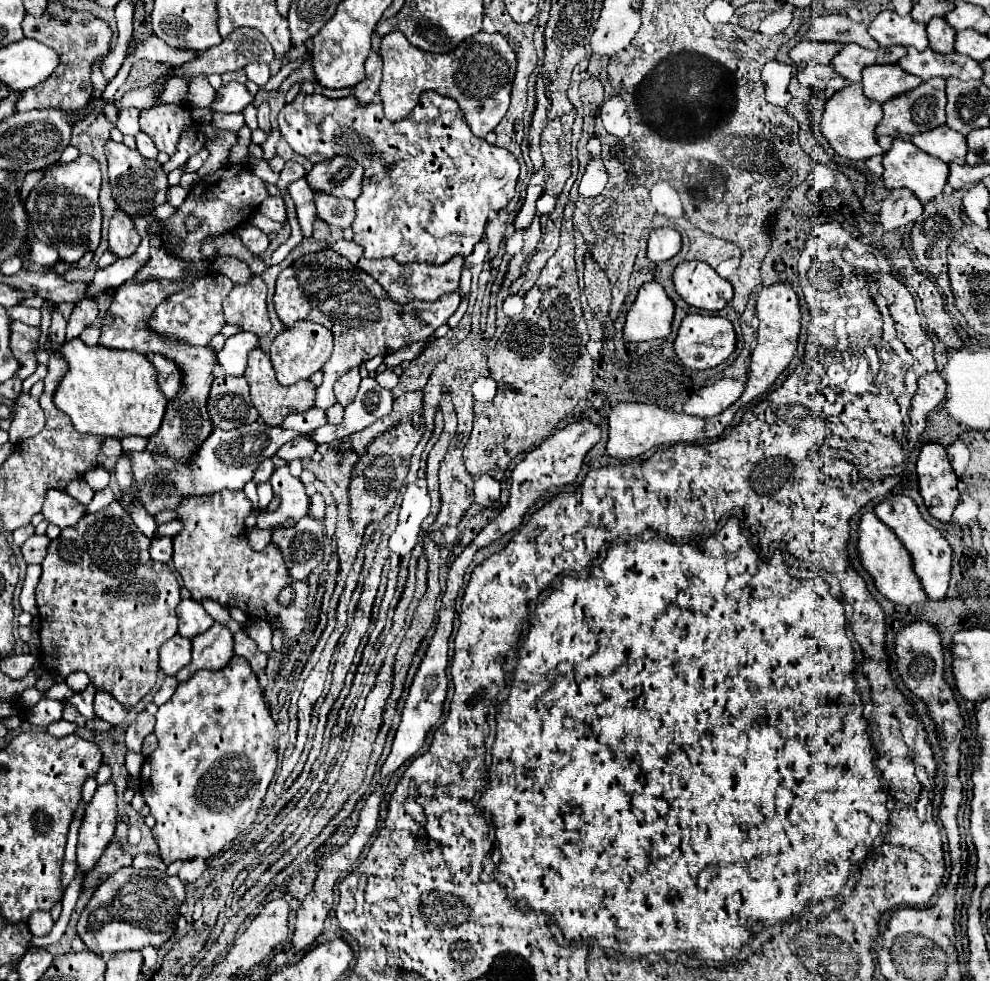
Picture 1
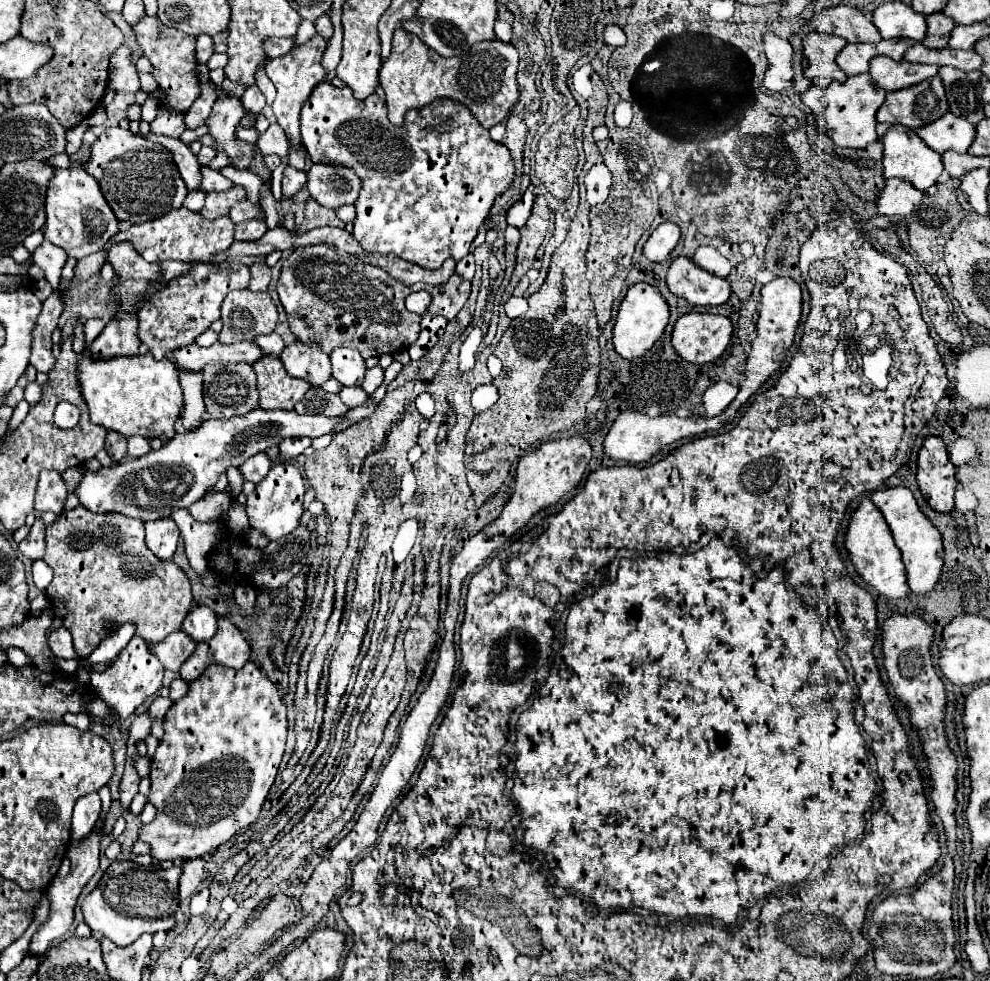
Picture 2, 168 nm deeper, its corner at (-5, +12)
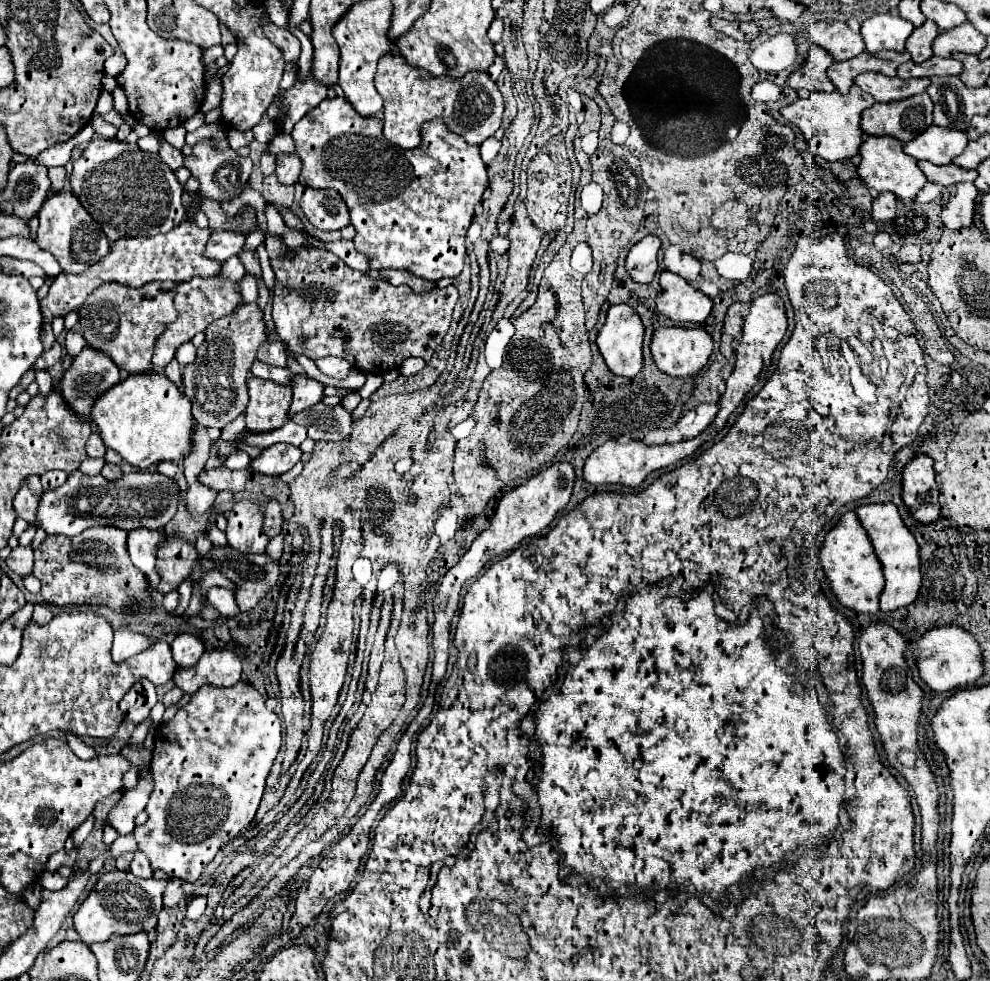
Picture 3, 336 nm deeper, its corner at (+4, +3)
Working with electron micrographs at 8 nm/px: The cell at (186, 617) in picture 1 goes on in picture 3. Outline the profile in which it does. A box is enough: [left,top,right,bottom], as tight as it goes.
[170,634,206,668]

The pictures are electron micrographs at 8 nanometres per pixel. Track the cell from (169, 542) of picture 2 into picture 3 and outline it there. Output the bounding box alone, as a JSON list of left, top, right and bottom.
[128,530,164,586]

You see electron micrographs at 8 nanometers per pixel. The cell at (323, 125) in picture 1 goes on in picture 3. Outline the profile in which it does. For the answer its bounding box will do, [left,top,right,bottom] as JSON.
[292,96,490,282]

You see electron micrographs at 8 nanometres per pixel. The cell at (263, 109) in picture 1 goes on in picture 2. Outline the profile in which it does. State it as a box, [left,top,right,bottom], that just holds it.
[257,123,289,159]

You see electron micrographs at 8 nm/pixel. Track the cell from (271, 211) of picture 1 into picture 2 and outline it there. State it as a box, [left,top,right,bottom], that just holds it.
[283,165,307,197]

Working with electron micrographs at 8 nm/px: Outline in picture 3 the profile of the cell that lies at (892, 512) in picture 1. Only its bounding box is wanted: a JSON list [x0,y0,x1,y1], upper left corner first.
[856,502,922,612]

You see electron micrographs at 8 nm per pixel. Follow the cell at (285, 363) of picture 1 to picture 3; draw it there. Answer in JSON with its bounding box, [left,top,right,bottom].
[290,374,324,414]

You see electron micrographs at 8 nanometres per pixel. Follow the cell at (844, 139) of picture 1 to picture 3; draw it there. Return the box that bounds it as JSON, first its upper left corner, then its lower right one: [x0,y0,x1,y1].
[780,84,876,162]

